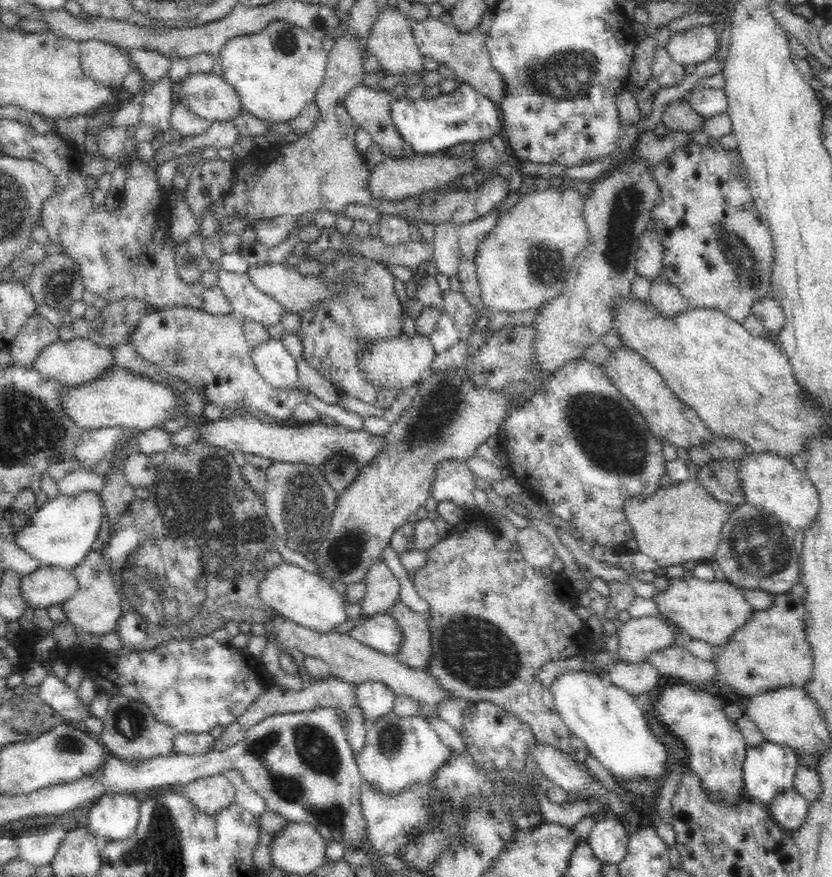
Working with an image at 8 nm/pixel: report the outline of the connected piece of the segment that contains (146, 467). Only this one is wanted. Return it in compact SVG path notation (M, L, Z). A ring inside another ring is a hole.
M142 451L130 452L124 462L124 468L120 469L124 481L133 489L150 488L155 484L157 467L150 463L150 457Z

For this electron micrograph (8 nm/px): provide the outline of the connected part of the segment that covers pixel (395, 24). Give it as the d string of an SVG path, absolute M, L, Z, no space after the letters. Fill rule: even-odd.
M388 6L372 25L370 51L386 75L423 75L424 60L415 44L406 15Z

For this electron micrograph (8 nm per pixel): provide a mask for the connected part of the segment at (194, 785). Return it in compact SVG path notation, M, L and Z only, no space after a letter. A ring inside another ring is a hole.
M225 775L198 778L181 786L200 810L218 815L236 803L236 785Z

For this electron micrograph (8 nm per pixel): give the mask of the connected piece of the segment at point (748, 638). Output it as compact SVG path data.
M791 593L776 595L774 608L765 611L756 611L754 616L740 629L734 633L731 643L727 649L720 651L715 649L713 662L718 665L720 671L719 690L722 696L730 692L753 697L770 690L783 689L790 686L804 687L813 676L813 650L807 632L809 629L809 614L802 600Z

